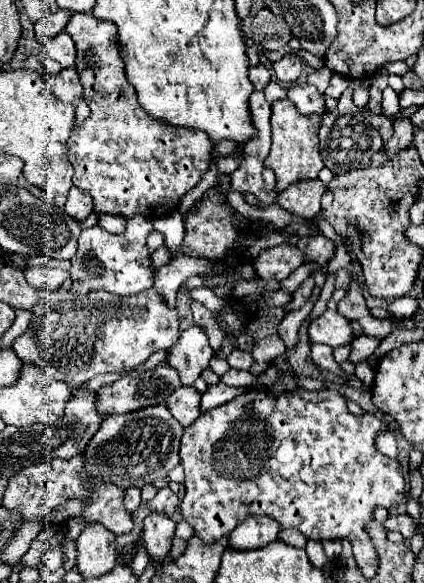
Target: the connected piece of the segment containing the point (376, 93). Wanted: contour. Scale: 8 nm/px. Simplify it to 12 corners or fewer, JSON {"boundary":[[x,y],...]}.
{"boundary":[[371,86],[368,108],[371,113],[381,115],[382,90]]}

